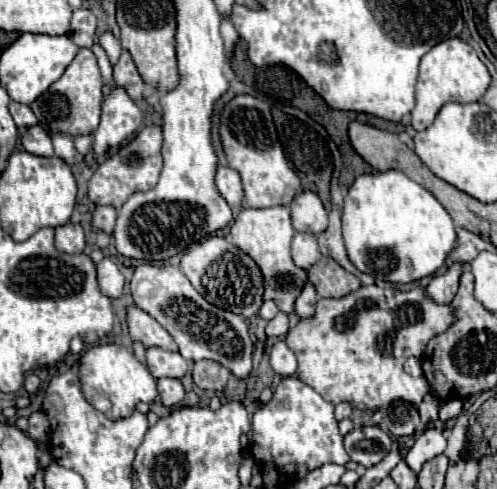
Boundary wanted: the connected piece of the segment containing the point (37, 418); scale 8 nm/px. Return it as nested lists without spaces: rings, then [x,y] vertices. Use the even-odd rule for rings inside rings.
[[[32,412],[28,416],[28,434],[30,438],[38,438],[38,440],[46,440],[48,438],[48,416],[44,412]]]

